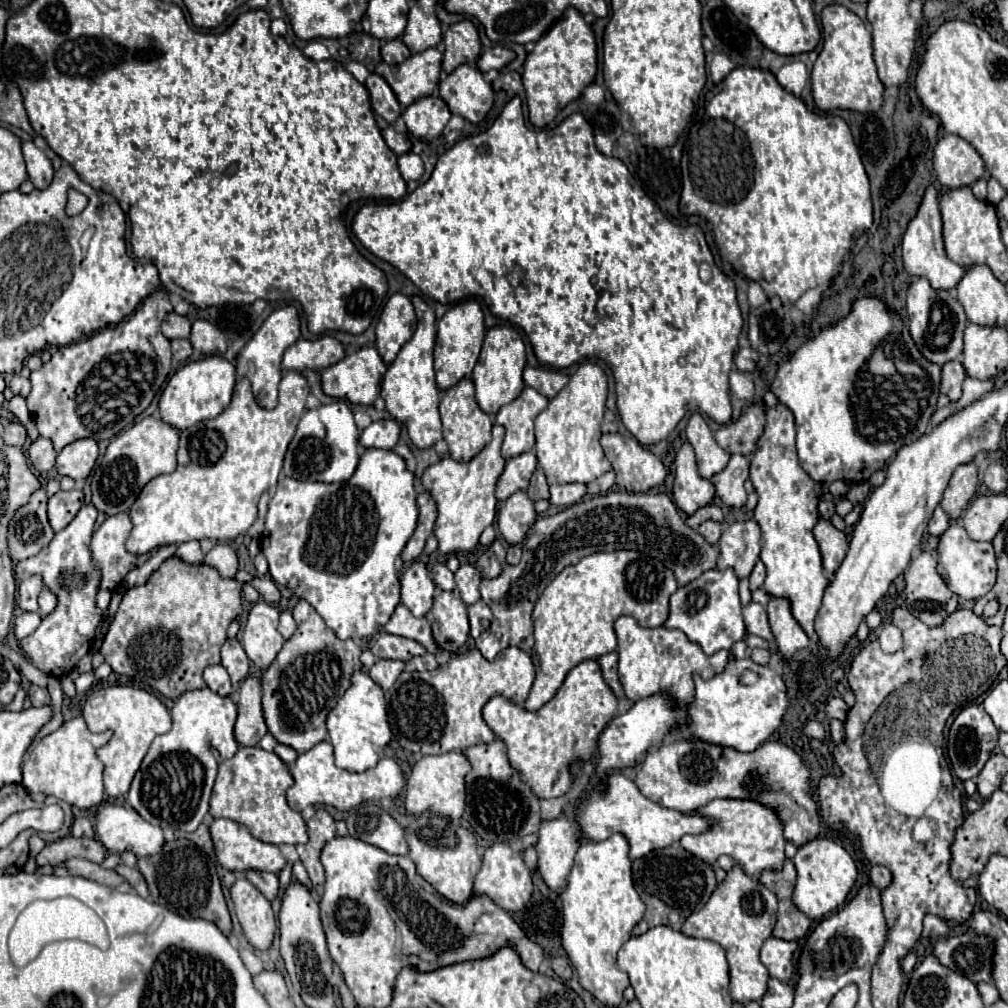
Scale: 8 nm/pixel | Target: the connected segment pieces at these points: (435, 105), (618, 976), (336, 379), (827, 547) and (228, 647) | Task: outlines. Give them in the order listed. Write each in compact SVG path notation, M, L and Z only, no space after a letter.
M438 95L422 97L402 111L408 131L418 139L438 137L444 131L450 115L452 113L448 111L446 103L442 103Z
M614 833L606 841L582 843L566 889L560 895L564 905L562 947L578 973L580 985L608 1007L620 1005L628 985L628 975L616 967L616 953L644 915L644 903L632 881L632 859L628 857L628 849L630 845L622 833Z
M362 347L322 371L322 389L326 395L336 399L344 399L356 405L372 405L380 395L380 383L384 373L386 373L386 363L382 361L376 347Z
M820 519L816 523L814 537L816 537L820 551L822 551L824 573L830 579L834 575L834 571L838 569L838 565L842 563L842 557L846 555L848 537L844 531L838 531L830 521L824 521L824 519Z
M228 639L224 643L224 647L222 647L222 665L226 667L234 687L248 677L248 673L250 673L250 659L246 657L246 651L238 643L238 639Z

